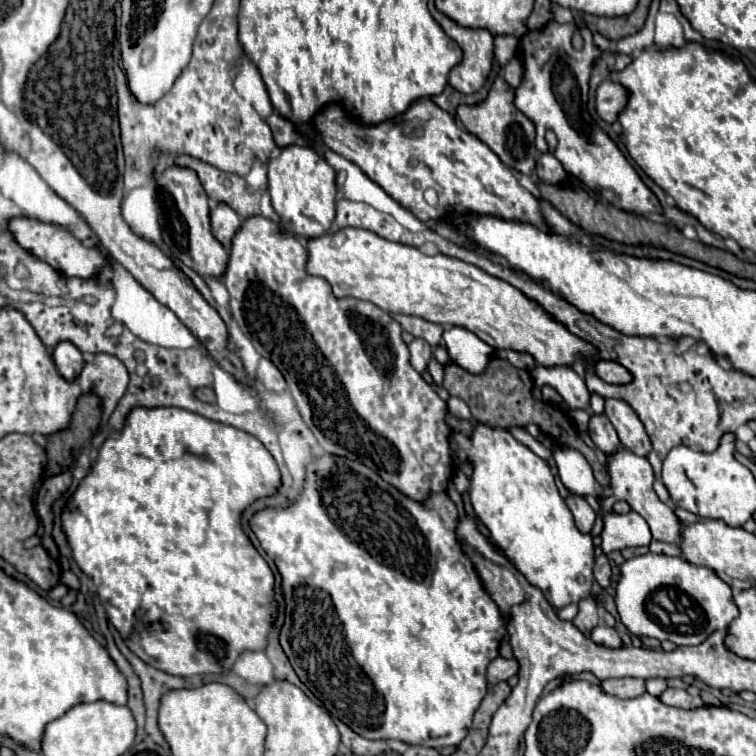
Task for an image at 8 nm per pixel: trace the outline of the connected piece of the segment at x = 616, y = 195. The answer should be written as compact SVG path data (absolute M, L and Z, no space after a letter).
M557 21L547 23L541 29L529 31L519 39L517 57L525 63L525 75L521 85L517 87L515 105L535 123L537 127L537 149L547 153L545 131L551 129L557 135L557 149L553 155L563 165L563 169L579 177L589 189L599 193L617 209L627 213L639 215L661 215L663 207L659 205L653 191L641 181L637 171L625 159L621 149L615 141L593 121L591 129L591 115L587 111L589 99L589 79L595 61L603 55L599 47L593 43L593 33L589 29L581 29L581 37L585 47L581 51L573 49L571 37L575 33L575 25L567 23L561 25Z

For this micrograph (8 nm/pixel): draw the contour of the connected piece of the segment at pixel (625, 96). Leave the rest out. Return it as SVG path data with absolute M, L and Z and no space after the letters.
M605 79L599 89L597 89L597 113L601 115L601 119L615 123L619 113L627 107L629 101L629 93L623 85Z

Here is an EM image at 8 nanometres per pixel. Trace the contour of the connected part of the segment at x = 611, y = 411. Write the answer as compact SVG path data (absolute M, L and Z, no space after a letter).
M607 399L605 401L605 415L613 423L613 427L619 433L619 439L625 449L633 451L635 455L647 457L651 453L651 439L645 431L645 425L637 417L637 413L619 399Z

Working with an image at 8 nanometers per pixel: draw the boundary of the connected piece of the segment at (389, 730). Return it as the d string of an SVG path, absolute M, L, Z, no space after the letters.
M327 455L315 457L309 463L309 473L297 501L285 509L265 509L251 519L251 529L265 553L275 561L283 577L283 595L285 595L285 623L281 629L281 647L287 653L297 677L305 687L323 703L323 707L357 735L365 739L397 739L409 745L429 748L458 746L467 735L473 713L477 711L481 699L487 693L487 665L499 655L499 643L507 633L505 621L499 613L499 607L485 593L479 575L473 569L473 563L463 555L457 539L457 507L447 497L447 493L433 493L427 503L415 503L397 491L393 485L385 483L375 471L365 467L359 461L349 461L343 457Z

